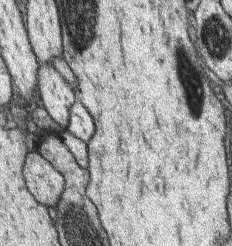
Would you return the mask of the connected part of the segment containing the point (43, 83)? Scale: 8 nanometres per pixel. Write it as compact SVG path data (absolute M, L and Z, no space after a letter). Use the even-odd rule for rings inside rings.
M39 63L37 85L39 104L54 122L67 127L70 107L77 100L71 84L56 70L54 64Z

